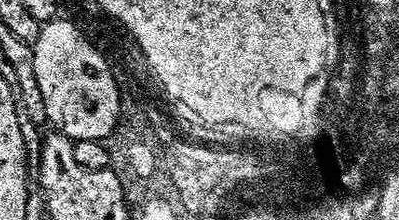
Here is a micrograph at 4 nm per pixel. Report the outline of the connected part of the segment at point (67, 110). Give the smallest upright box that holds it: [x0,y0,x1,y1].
[33,19,119,142]

